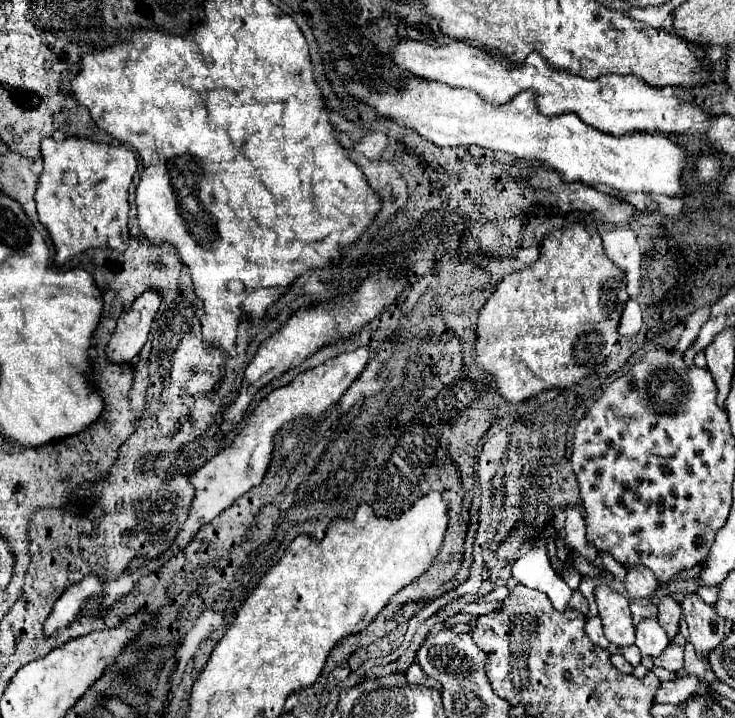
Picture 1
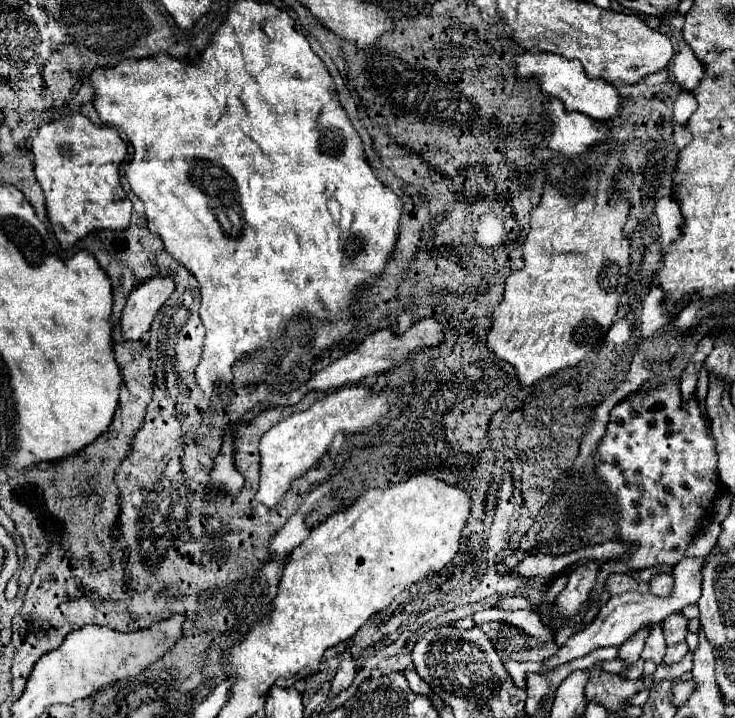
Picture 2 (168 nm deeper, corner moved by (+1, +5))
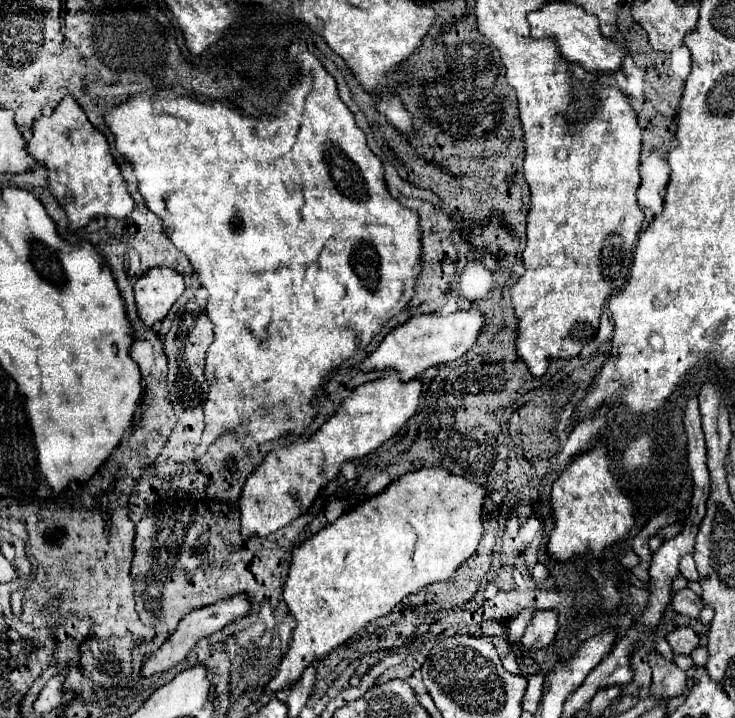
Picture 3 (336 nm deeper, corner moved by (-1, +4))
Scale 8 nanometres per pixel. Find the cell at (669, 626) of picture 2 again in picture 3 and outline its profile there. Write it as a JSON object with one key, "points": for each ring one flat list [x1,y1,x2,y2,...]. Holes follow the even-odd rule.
{"points":[[680,626,680,628,676,628,674,632,670,632,670,634,666,636,666,640,670,642,674,654,684,654,684,656,690,656,690,652,692,652,694,648,698,648,698,642,700,642,698,634,696,634,690,626]]}

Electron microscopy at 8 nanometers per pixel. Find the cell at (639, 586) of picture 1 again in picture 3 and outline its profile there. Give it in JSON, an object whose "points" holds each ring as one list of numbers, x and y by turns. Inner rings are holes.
{"points":[[684,588,684,590,678,590,672,598,672,608,682,614,682,616,688,616,688,618,698,618,700,616,700,610,704,608,702,600,690,590,690,588]]}

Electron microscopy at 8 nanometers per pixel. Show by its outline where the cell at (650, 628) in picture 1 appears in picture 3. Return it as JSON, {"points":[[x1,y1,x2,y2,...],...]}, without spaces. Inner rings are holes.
{"points":[[650,654,650,668,652,668,650,696,676,698,684,694,688,678,686,672,680,670,674,662,668,662,660,654]]}

